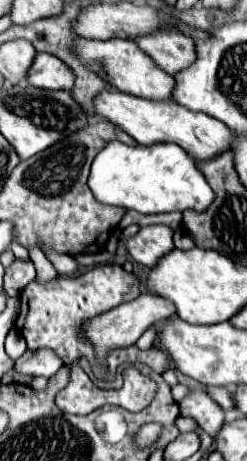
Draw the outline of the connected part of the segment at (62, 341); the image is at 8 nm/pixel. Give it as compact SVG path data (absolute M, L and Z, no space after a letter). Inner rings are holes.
M98 265L78 277L56 277L48 283L40 283L34 279L22 291L22 313L16 321L16 327L26 339L28 349L54 349L64 359L64 363L72 367L76 367L76 359L80 357L96 363L92 345L88 345L88 339L84 339L82 335L82 321L110 311L124 301L132 301L138 295L138 281L120 265Z

